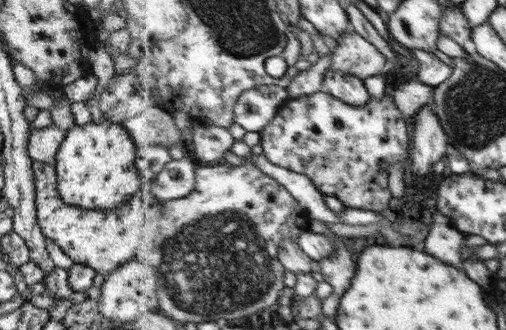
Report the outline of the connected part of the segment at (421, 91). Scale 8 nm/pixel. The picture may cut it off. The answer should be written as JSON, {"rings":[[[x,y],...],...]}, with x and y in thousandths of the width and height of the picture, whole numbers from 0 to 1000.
{"rings":[[[826,239],[792,252],[779,276],[779,300],[802,358],[818,352],[820,330],[842,315],[858,318],[860,261],[848,261]]]}

